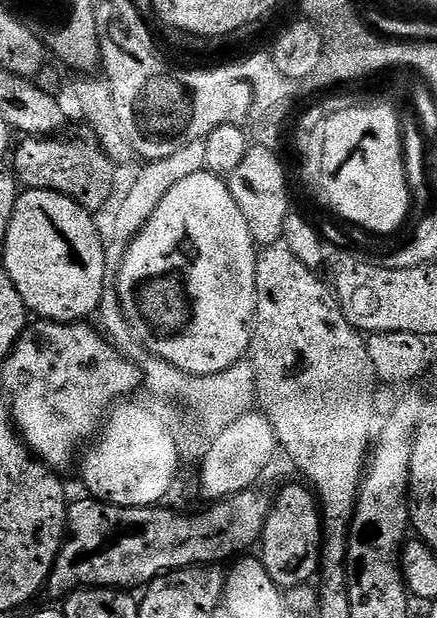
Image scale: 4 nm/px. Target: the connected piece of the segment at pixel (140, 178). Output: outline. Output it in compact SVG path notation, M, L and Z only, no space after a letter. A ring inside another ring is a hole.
M204 139L187 142L187 146L179 146L175 154L167 154L167 158L159 158L142 163L142 168L138 170L137 177L133 180L133 185L125 192L125 197L121 200L121 205L117 208L117 213L113 216L113 241L110 239L105 245L105 267L109 270L116 270L121 265L121 259L129 248L129 243L141 233L142 226L149 221L151 214L163 202L167 190L183 178L187 178L196 172L205 171L203 162L204 154L207 150Z

